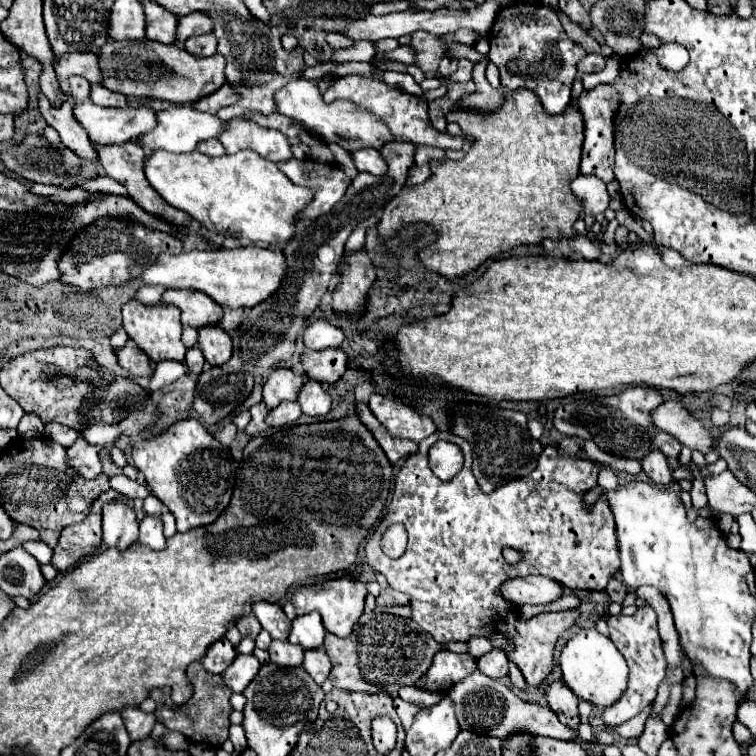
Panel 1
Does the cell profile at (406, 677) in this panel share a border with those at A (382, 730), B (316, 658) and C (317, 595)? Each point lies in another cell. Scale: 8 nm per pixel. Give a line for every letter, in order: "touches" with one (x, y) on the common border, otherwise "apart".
A: apart
B: touches (329, 659)
C: touches (351, 630)

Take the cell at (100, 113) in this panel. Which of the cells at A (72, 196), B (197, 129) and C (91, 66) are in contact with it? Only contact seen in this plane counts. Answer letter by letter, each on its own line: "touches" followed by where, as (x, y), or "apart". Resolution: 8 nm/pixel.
A: apart
B: touches (153, 128)
C: apart

